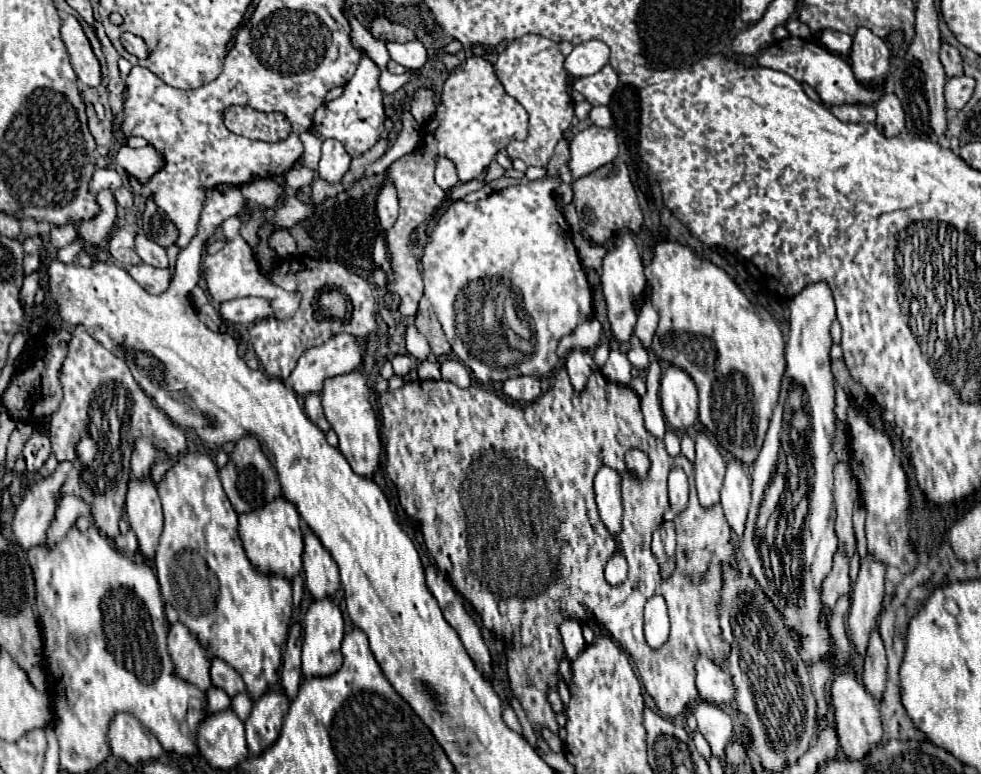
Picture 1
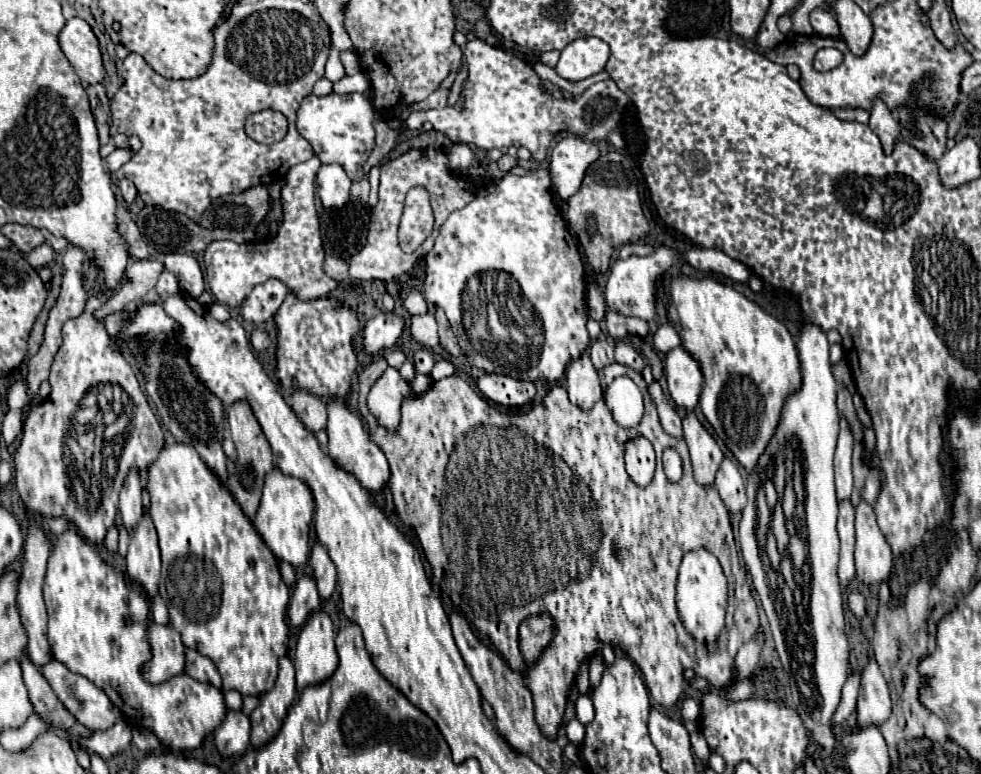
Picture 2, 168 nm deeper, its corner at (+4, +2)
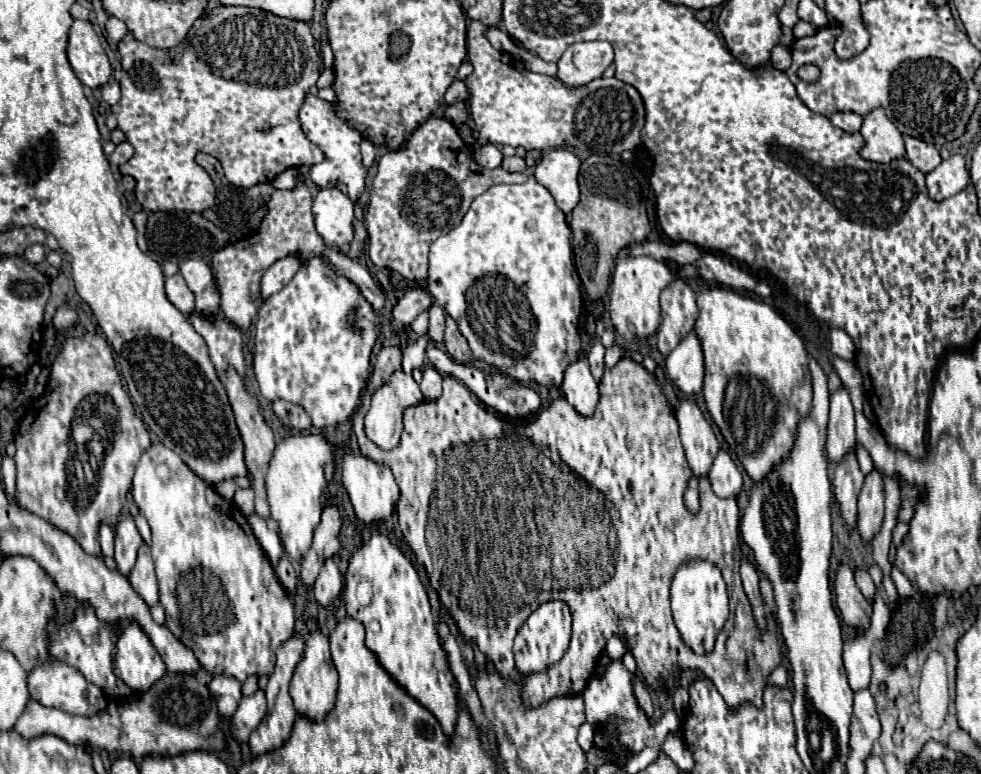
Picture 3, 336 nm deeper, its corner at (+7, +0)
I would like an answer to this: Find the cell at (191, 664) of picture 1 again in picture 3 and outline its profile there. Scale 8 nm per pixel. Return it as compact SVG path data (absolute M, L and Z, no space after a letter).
M138 623L126 625L114 645L114 673L132 691L146 691L164 673L164 661Z

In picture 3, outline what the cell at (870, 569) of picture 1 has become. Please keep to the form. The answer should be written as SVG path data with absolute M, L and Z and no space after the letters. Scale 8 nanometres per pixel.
M878 469L866 475L858 495L858 531L864 541L876 537L884 519L884 483Z

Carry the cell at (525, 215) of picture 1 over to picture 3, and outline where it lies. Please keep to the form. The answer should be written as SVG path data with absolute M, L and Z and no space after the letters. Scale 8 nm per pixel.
M528 177L522 185L492 185L488 191L478 195L470 207L470 211L464 215L462 223L454 227L450 233L438 237L430 245L430 271L428 271L428 291L432 293L436 305L444 307L448 315L452 315L462 331L462 335L468 339L468 345L478 361L484 361L496 369L500 369L504 375L510 375L518 381L536 381L546 387L560 387L562 375L566 367L578 359L580 353L580 315L582 315L582 295L578 289L578 283L574 281L574 261L572 261L572 231L566 223L564 211L560 207L556 209L554 197L546 187L542 187L534 177Z

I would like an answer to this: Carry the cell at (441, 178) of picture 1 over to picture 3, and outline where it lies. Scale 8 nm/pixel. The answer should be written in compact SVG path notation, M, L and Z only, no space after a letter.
M486 143L486 145L482 145L480 149L474 151L474 159L476 159L482 167L486 167L486 169L500 167L502 157L504 157L502 151L500 151L496 145L492 145L492 143Z

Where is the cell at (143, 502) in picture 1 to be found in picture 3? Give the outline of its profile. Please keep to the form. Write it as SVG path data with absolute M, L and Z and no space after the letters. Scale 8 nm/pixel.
M142 543L138 551L138 559L132 573L128 575L128 581L132 589L146 601L148 607L154 607L158 603L158 581L154 573L154 561L150 547L146 543Z

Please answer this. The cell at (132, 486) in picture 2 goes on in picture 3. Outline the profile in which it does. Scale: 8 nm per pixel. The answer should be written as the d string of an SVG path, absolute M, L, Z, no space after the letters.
M122 516L118 525L114 527L114 531L116 531L116 551L114 551L116 571L122 573L124 577L128 577L136 563L136 551L140 549L142 537L131 516Z

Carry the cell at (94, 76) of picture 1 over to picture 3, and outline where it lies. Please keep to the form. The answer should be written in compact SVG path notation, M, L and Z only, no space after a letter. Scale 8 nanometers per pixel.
M74 21L68 41L68 59L76 77L90 89L106 85L112 75L108 55L90 21Z

